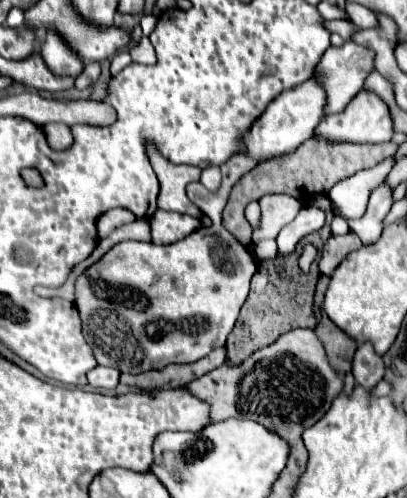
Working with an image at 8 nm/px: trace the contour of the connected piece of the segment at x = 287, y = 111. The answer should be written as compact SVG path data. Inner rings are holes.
M311 76L307 82L301 82L293 90L281 92L253 124L251 132L247 132L243 140L247 146L245 154L259 160L269 160L273 156L293 152L299 144L303 144L307 138L315 134L317 122L321 122L321 118L325 116L325 106L327 106L327 94L325 88L319 84L317 76Z

